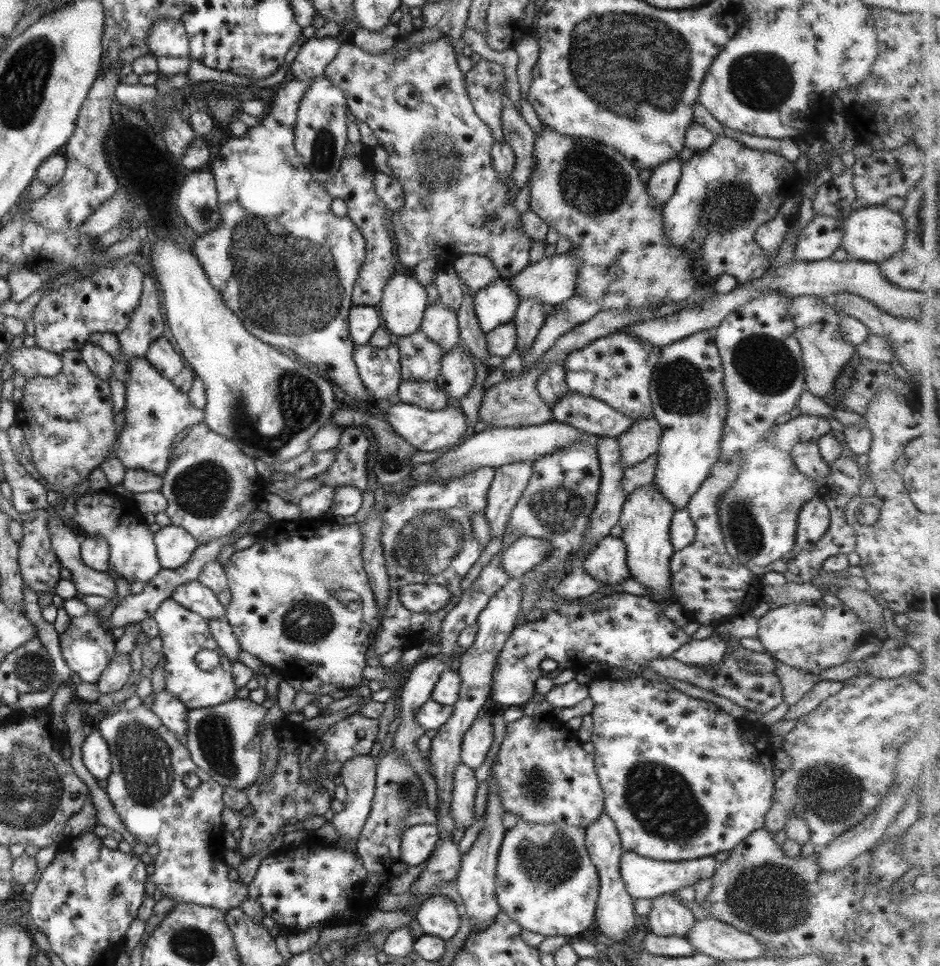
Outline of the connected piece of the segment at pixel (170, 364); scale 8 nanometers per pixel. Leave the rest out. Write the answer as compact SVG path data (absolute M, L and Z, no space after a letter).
M162 336L151 343L144 360L167 380L171 380L185 366L182 356Z

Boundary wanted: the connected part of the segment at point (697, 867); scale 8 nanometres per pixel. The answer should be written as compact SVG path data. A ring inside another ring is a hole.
M622 852L619 857L618 867L621 880L625 885L625 890L632 899L655 898L660 894L672 893L683 886L692 886L698 880L711 878L716 869L718 861L713 856L696 858L686 861L665 862L651 860L631 852Z

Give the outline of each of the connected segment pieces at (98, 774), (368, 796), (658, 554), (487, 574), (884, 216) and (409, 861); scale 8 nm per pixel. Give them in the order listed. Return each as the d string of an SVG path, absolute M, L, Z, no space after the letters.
M92 730L81 744L83 765L95 780L105 780L110 771L109 750L101 735Z
M368 754L355 756L346 760L337 772L346 795L342 801L343 808L334 813L330 823L339 832L339 836L356 839L358 832L362 830L371 812L376 762Z
M651 482L626 496L617 524L621 530L619 537L626 548L626 565L631 579L643 588L648 588L653 601L661 605L670 602L673 595L670 587L669 561L674 550L668 532L674 512L674 506L663 498Z
M515 531L502 537L500 549L492 556L489 562L481 568L475 581L471 583L471 586L463 591L458 603L445 614L438 632L440 635L439 643L441 645L441 650L435 657L439 657L441 660L446 661L447 657L451 654L451 651L456 648L457 633L460 630L463 630L466 626L473 625L476 622L477 615L480 613L480 610L483 610L487 601L510 579L510 576L505 572L505 569L501 568L500 558L503 551L510 545L510 543L515 542L515 539L519 537L520 534Z
M897 205L867 206L851 212L841 221L841 248L847 253L846 260L881 263L894 257L902 249L905 239L904 222L897 212Z
M433 824L406 828L400 836L400 860L407 867L426 862L437 841L438 831Z

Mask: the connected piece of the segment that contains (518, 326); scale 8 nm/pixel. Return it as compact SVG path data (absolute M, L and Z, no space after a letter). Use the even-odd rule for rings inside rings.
M524 298L516 306L512 323L515 325L514 351L521 356L525 356L535 341L538 331L544 323L542 310L545 304L539 302L536 298Z

